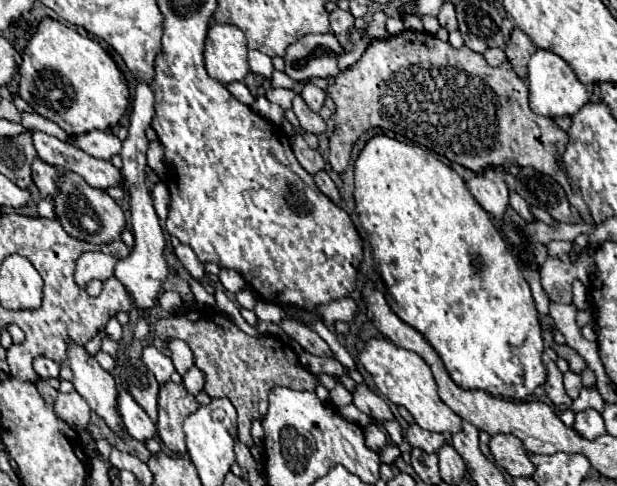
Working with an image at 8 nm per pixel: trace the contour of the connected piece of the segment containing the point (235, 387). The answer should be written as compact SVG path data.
M194 308L170 318L162 318L154 324L156 336L162 340L180 338L194 352L194 364L206 376L206 392L210 396L226 396L238 412L238 438L252 446L250 424L262 420L268 410L268 392L274 386L288 386L292 390L314 390L318 380L306 368L300 366L296 354L272 336L252 338L244 334L222 312L208 308Z

